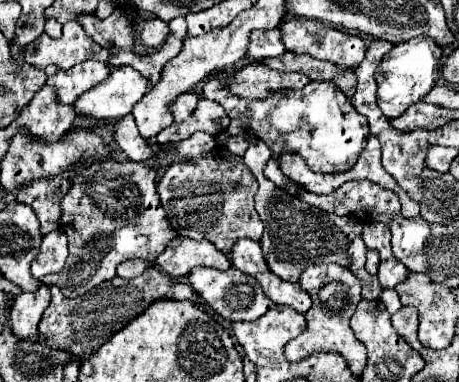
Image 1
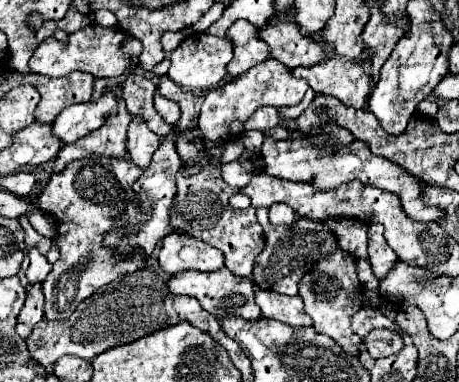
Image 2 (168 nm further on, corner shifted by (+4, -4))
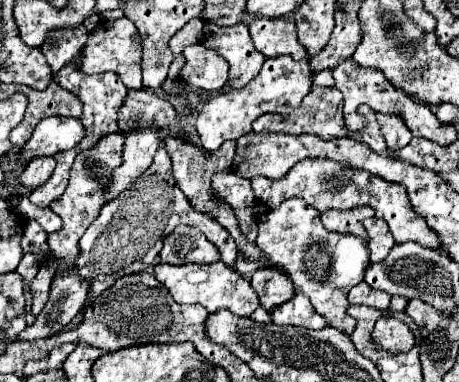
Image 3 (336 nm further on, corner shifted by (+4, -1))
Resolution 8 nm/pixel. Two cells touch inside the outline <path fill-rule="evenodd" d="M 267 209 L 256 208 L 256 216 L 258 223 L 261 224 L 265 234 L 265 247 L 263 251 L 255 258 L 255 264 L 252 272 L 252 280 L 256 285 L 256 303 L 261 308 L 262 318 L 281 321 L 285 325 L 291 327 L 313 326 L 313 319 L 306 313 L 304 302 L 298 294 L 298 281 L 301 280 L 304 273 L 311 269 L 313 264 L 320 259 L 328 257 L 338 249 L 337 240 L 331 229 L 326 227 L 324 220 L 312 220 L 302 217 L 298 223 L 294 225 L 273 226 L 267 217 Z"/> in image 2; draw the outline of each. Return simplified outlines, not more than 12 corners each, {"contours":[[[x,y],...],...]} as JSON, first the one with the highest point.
{"contours":[[[256,208],[265,247],[256,288],[297,296],[298,281],[338,249],[324,220],[273,226]],[[256,288],[262,318],[313,326],[303,299]]]}

